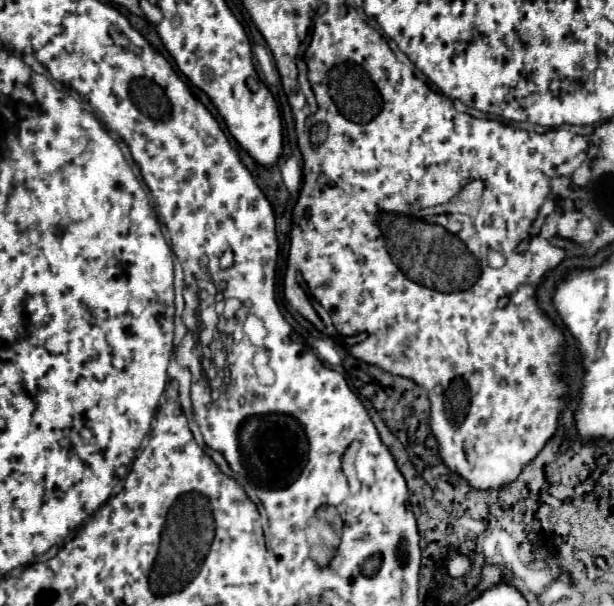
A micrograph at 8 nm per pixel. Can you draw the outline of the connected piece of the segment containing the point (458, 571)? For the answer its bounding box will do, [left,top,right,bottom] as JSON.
[448,554,470,576]

